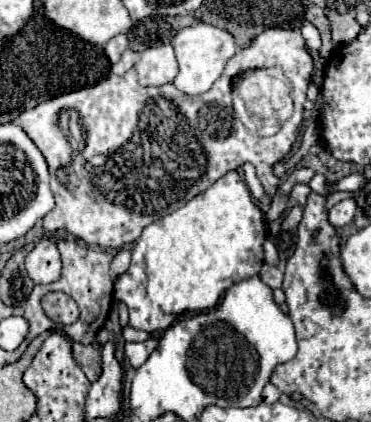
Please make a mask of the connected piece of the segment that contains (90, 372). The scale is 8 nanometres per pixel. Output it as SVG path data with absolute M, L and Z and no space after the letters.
M72 342L75 344L75 360L79 364L79 368L85 372L85 376L95 382L101 376L101 346L97 342L83 346L83 344Z

